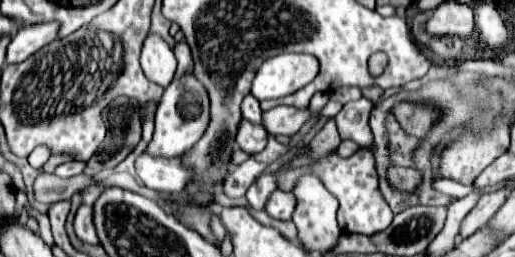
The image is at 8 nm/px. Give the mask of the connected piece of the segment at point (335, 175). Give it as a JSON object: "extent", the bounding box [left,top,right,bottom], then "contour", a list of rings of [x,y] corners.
{"extent":[280,147,392,234],"contour":[[[308,147],[300,149],[291,159],[282,163],[280,167],[280,190],[288,192],[292,190],[296,178],[302,172],[314,172],[320,176],[320,180],[324,182],[324,186],[338,198],[340,208],[338,208],[338,224],[340,230],[344,232],[356,232],[356,234],[376,234],[384,228],[388,228],[388,224],[392,222],[392,210],[388,208],[388,204],[384,202],[380,190],[378,190],[378,176],[376,176],[376,168],[374,168],[374,156],[370,150],[360,148],[356,154],[352,154],[350,158],[340,158],[336,152],[318,160],[316,164],[308,166],[308,168],[290,169],[288,166],[294,158],[301,156],[308,150]]]}

